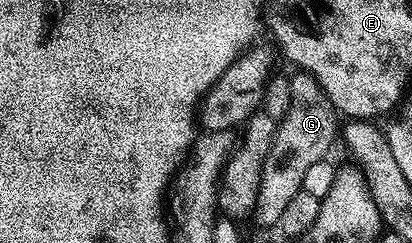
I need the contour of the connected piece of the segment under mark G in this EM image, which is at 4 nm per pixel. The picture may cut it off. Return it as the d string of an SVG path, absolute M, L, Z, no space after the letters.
M304 72L294 73L289 78L291 88L291 108L287 108L285 117L277 123L277 134L273 137L271 152L261 173L261 188L257 197L255 219L261 226L276 227L280 223L284 209L293 197L301 191L303 175L311 169L311 164L326 161L333 141L339 138L339 115L331 104L327 92Z

